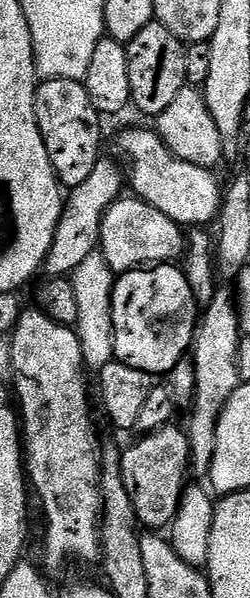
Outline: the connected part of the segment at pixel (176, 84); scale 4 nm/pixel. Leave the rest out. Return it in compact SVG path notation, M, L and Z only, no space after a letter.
M152 21L131 42L125 43L128 56L128 84L132 88L130 101L133 109L142 114L157 116L180 96L180 92L188 84L186 81L187 47L168 28Z

